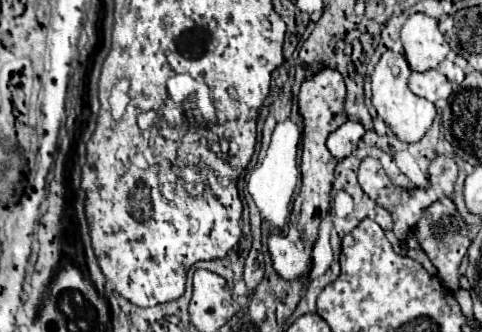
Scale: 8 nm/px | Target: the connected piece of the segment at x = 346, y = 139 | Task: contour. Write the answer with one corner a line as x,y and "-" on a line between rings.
346,122
328,136
326,146
336,160
344,160
348,154
356,150
358,140
362,136
364,136
364,128
360,122

